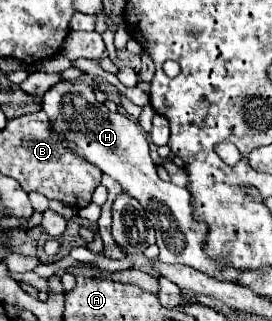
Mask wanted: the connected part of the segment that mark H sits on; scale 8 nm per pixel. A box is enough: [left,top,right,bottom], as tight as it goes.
[41,80,239,282]

